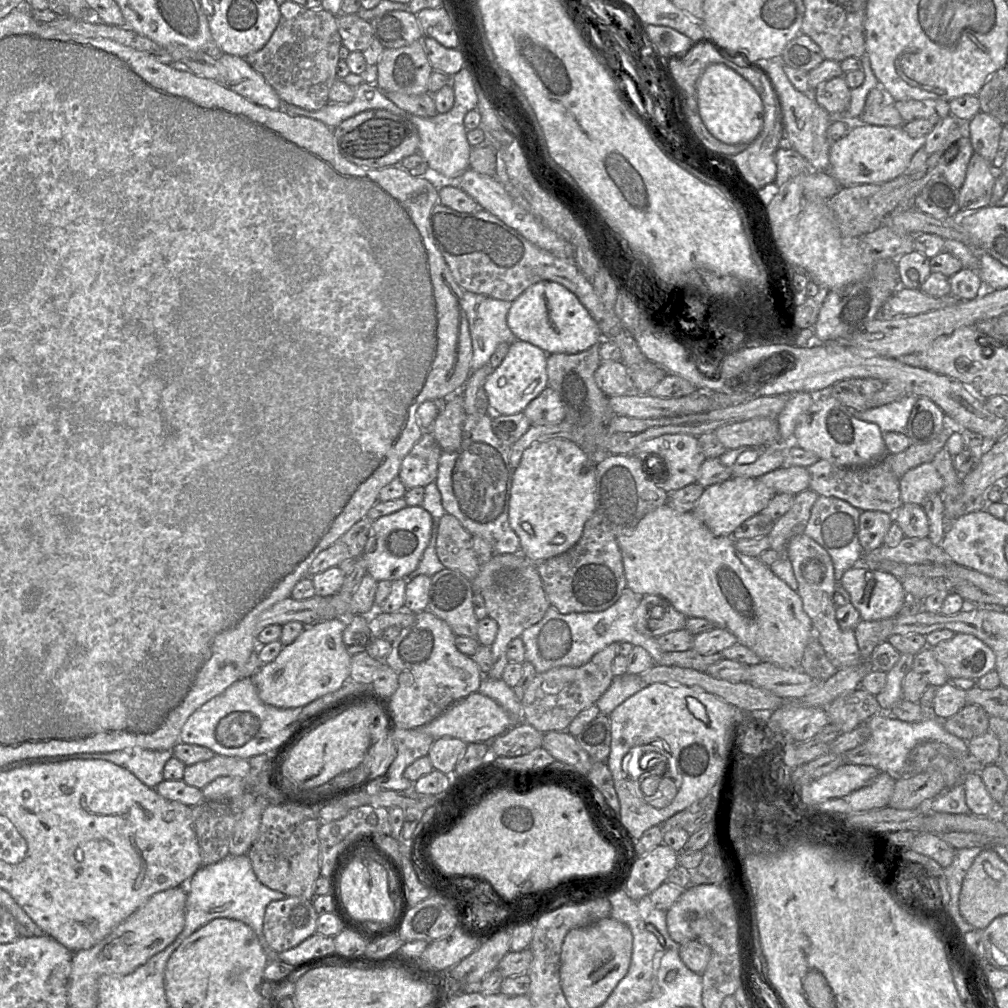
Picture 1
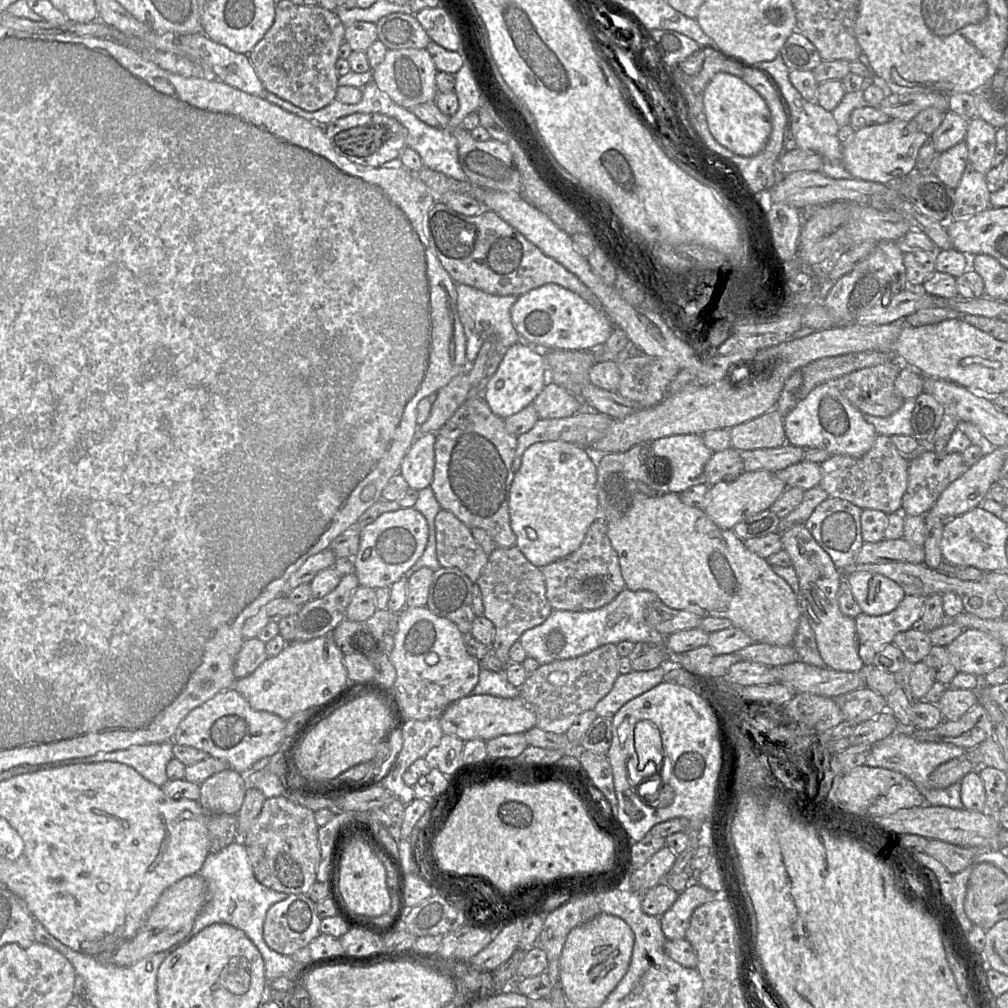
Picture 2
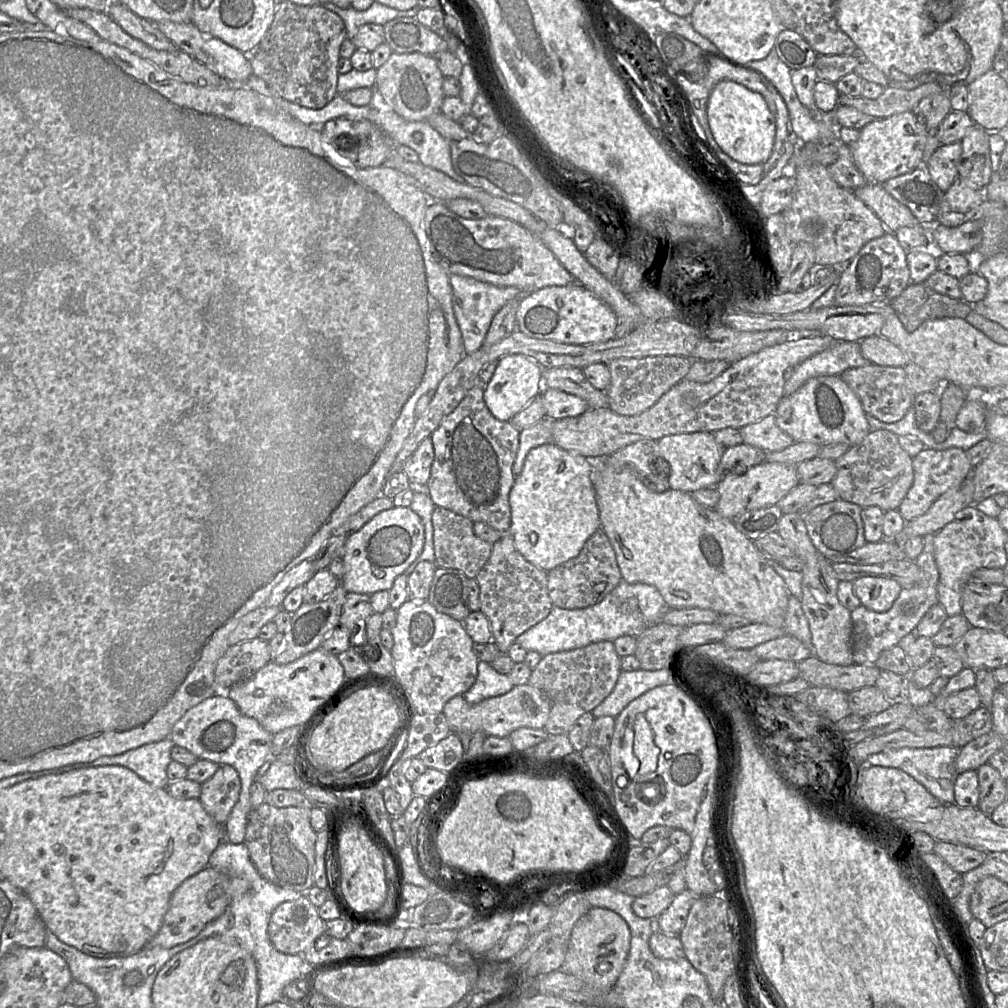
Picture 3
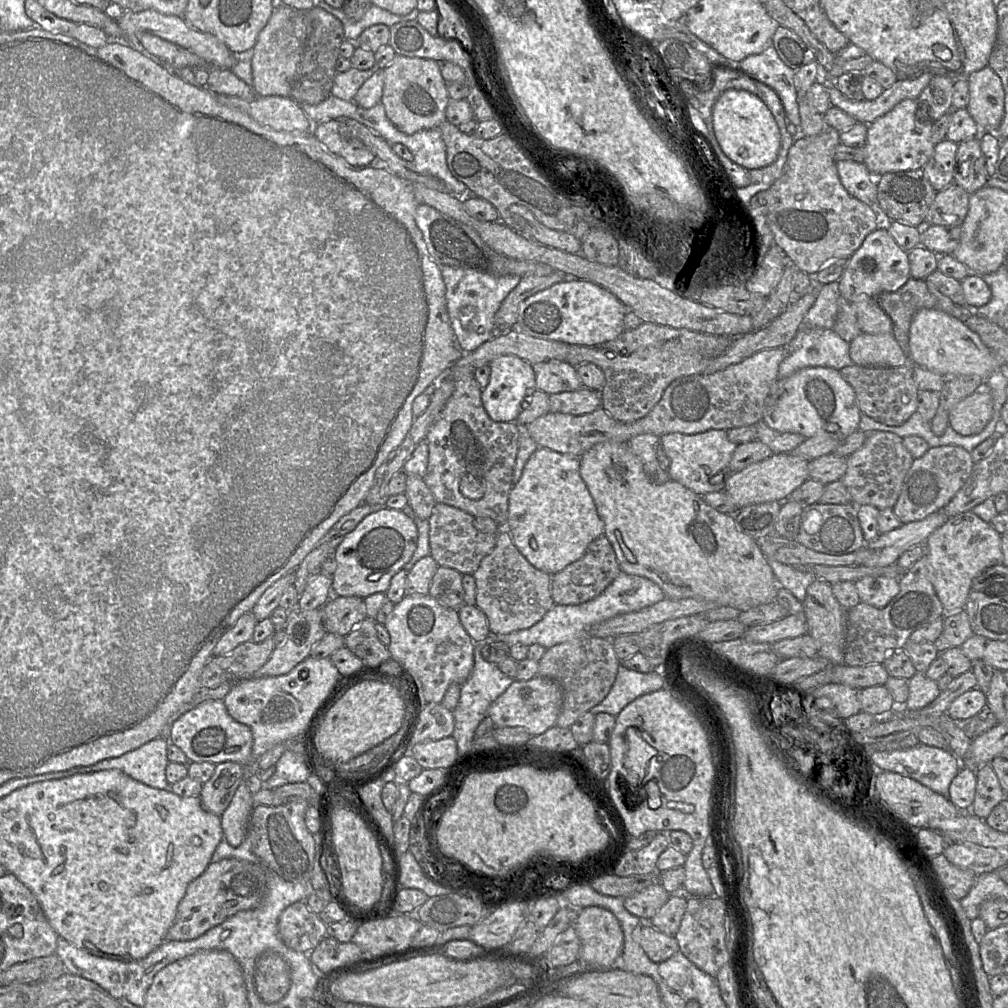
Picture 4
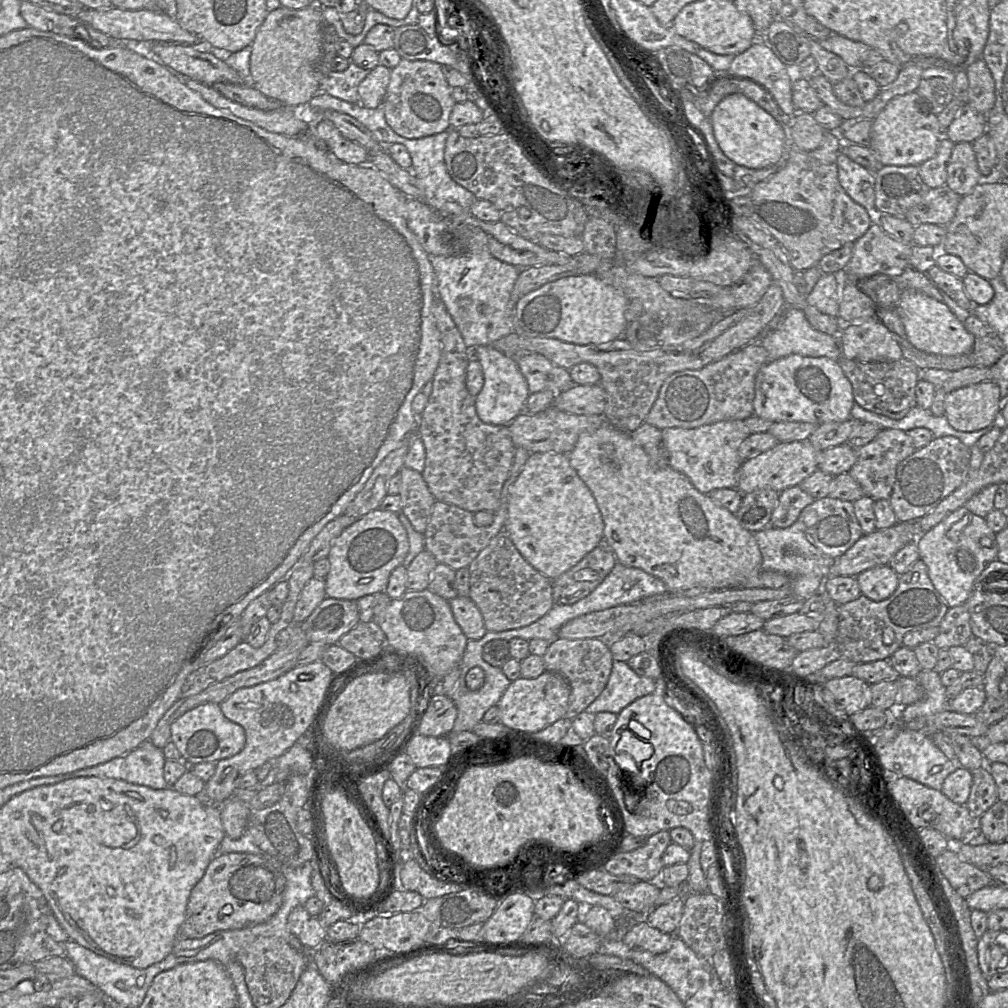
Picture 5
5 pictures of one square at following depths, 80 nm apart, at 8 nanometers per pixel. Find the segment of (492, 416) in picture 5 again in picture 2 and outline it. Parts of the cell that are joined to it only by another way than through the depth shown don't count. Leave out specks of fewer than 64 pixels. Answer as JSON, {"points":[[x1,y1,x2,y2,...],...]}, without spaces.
{"points":[[523,340,507,349,502,360,491,378,484,384,482,396,490,410,498,417,508,418,528,405,543,390,547,383,545,362,546,352,537,352,530,342]]}

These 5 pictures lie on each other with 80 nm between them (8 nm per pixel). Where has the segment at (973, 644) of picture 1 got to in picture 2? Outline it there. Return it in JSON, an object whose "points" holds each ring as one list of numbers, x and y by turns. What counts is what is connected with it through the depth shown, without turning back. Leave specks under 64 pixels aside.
{"points":[[965,629,946,650,958,672,982,678,1004,664,1002,643,976,629]]}

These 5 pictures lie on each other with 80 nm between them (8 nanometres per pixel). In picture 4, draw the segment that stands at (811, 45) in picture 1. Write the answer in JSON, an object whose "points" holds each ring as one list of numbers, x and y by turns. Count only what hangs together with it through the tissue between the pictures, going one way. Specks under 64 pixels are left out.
{"points":[[777,26,772,45,779,58,790,68,797,70,815,60,813,52,792,30]]}

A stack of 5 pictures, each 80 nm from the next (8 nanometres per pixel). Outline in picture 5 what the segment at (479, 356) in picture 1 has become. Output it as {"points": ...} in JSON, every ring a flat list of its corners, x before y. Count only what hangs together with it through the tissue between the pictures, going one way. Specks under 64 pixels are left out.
{"points":[[469,238,468,250,462,255,429,255,429,257,437,277,438,297,444,302,470,352,475,347,491,345,516,332,515,308,511,301,511,293,521,268,494,258,487,245,478,245,478,240,472,238]]}

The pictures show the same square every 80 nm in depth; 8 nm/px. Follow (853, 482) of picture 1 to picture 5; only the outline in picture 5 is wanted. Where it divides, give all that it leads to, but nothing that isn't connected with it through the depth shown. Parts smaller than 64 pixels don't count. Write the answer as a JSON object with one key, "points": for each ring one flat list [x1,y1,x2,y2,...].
{"points":[[890,428,882,429,870,443,856,450,856,462,848,473,861,486,864,496,869,496,874,501,889,500,898,465,915,451,913,441,906,432]]}

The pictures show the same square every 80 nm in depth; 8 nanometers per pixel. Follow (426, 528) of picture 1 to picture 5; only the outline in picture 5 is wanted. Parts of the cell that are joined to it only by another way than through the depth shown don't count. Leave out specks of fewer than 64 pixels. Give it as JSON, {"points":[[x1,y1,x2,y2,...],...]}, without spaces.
{"points":[[379,509,365,514,333,540,327,556,330,570,325,578,326,596,334,599,357,601,365,595,385,592,391,572,403,563,408,551,407,532,397,514]]}

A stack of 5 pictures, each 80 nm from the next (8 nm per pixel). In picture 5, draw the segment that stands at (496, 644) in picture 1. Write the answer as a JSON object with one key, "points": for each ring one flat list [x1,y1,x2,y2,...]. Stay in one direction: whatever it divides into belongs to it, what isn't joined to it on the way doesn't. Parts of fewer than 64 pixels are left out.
{"points":[[503,529,468,566,470,599,480,610,487,631,501,632,530,625,555,604,552,580,532,567]]}

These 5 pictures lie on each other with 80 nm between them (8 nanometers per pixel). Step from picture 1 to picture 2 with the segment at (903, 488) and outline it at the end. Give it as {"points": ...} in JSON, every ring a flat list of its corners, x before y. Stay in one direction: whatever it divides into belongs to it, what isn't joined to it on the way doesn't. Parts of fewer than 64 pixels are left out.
{"points":[[924,452,915,459,911,459,908,466,908,485,902,498,901,513,904,516,927,514,942,492,967,469,960,453,937,456,934,452]]}

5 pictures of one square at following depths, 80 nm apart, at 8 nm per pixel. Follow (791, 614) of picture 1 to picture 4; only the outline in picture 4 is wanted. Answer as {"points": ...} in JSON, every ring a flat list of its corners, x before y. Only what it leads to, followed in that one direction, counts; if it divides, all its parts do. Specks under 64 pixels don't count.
{"points":[[602,442,593,446,580,456,580,476,593,499,596,510,604,522,604,536,610,542,621,571,636,576,646,577,654,581,664,592,665,598,684,599,694,598,697,600,709,600,718,607,729,606,740,611,746,611,752,607,775,601,778,584,767,559,761,552,757,540,743,533,735,522,733,514,721,513,705,503,702,496,694,493,680,483,669,480,663,485,651,483,639,458,632,452,628,442]]}

